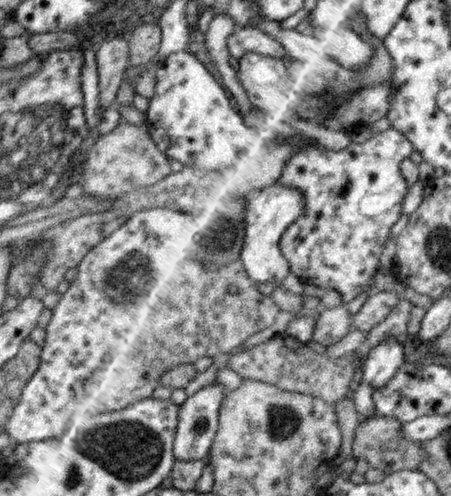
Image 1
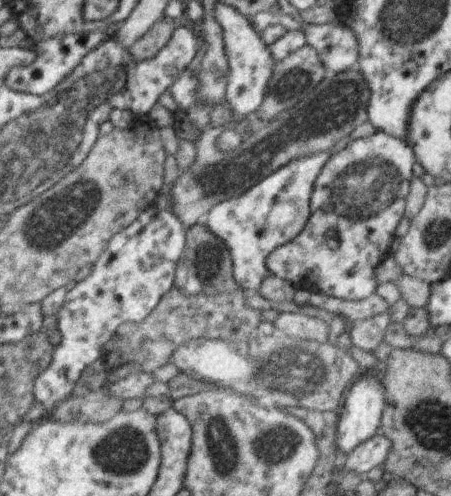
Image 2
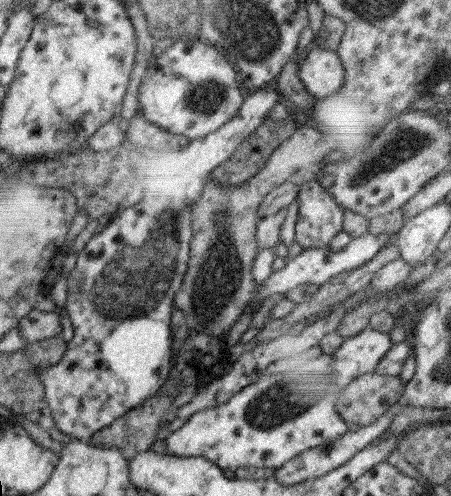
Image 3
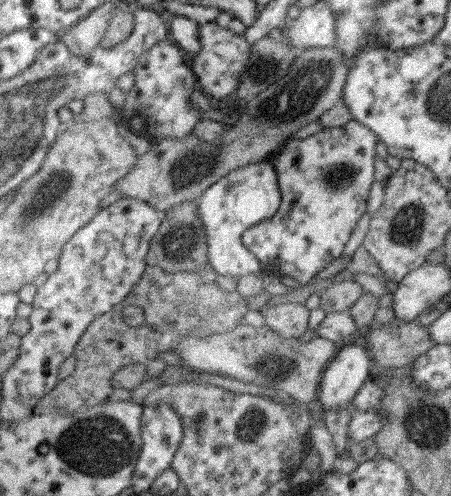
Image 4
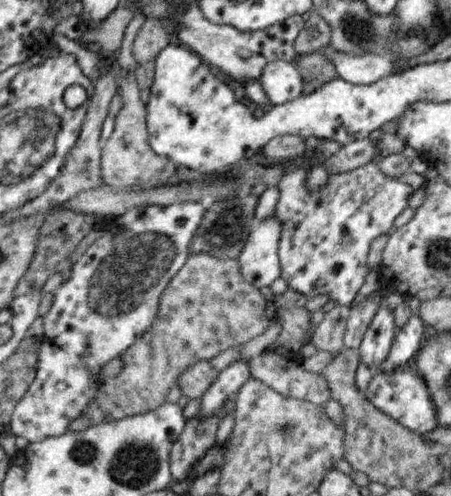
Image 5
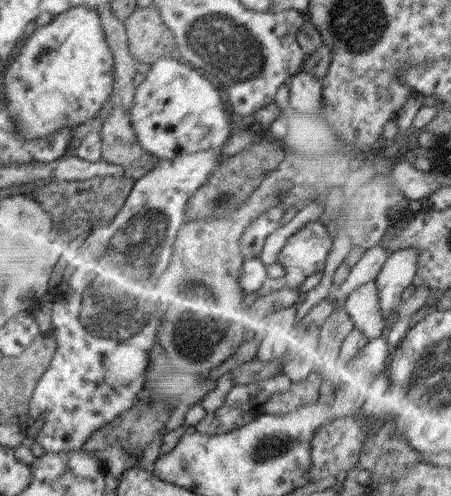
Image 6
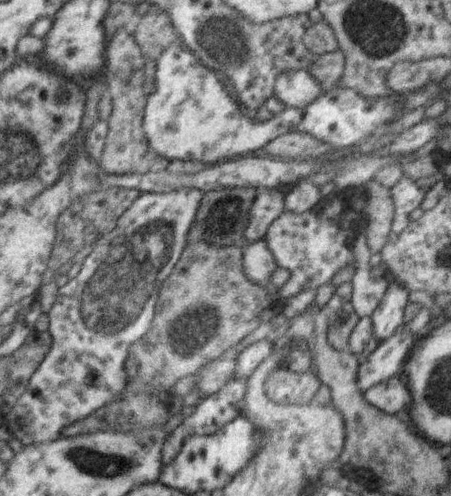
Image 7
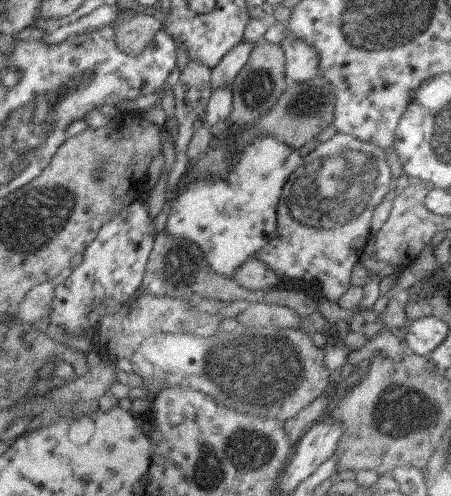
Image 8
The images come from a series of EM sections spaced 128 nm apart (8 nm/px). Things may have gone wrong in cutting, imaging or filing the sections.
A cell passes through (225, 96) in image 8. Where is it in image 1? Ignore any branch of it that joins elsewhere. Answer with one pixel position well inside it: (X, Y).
(265, 80)

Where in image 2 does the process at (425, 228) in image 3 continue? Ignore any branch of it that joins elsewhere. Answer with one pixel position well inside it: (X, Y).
(364, 405)

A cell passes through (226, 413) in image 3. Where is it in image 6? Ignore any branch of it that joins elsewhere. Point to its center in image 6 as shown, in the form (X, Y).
(274, 457)

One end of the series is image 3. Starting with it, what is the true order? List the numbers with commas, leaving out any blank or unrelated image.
3, 6, 7, 5, 1, 4, 2, 8

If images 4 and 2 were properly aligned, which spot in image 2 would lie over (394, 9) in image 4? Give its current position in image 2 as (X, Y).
(429, 25)

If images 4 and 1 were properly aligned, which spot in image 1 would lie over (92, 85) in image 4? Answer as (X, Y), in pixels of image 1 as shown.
(121, 98)

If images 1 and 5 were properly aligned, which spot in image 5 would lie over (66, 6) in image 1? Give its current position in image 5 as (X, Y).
(77, 5)

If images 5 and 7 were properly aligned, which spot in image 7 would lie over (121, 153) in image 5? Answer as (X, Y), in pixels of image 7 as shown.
(117, 152)

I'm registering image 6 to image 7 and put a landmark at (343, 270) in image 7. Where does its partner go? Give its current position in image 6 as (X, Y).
(338, 265)

